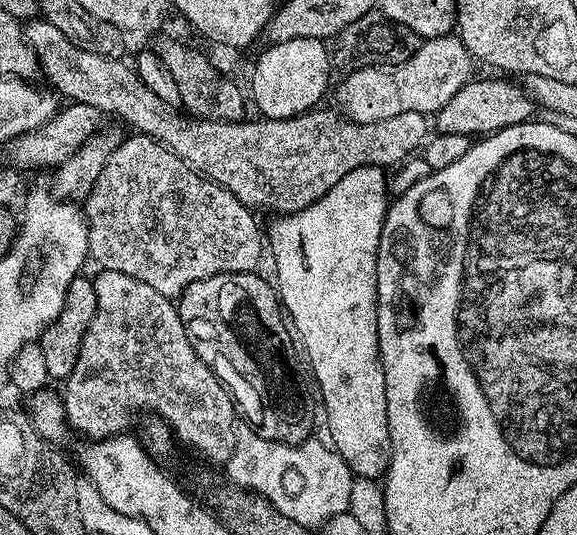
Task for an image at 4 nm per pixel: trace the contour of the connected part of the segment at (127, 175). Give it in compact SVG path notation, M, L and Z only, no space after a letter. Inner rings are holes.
M125 136L121 140L120 146L108 154L106 167L102 167L102 175L98 175L98 183L94 183L94 187L82 205L88 223L88 252L91 260L93 262L96 260L100 269L122 271L142 283L150 283L150 287L154 287L154 291L158 291L163 297L173 299L179 298L184 289L190 287L190 283L194 283L198 279L206 279L219 273L253 272L257 268L256 264L260 261L260 252L263 249L265 252L266 249L265 242L262 240L262 225L260 229L259 223L256 222L257 214L240 202L229 189L224 189L218 182L197 173L195 169L190 168L182 159L178 159L178 155L174 155L162 143L158 143L152 137L131 136Z

